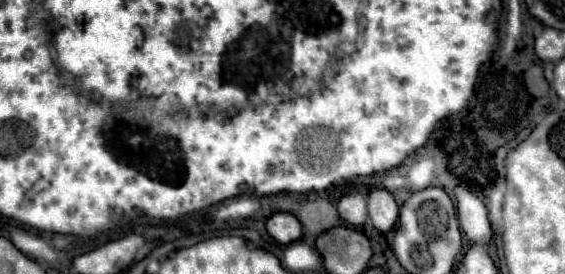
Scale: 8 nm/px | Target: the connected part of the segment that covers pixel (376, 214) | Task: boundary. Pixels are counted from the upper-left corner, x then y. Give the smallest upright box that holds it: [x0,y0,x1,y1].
[367,189,399,233]

